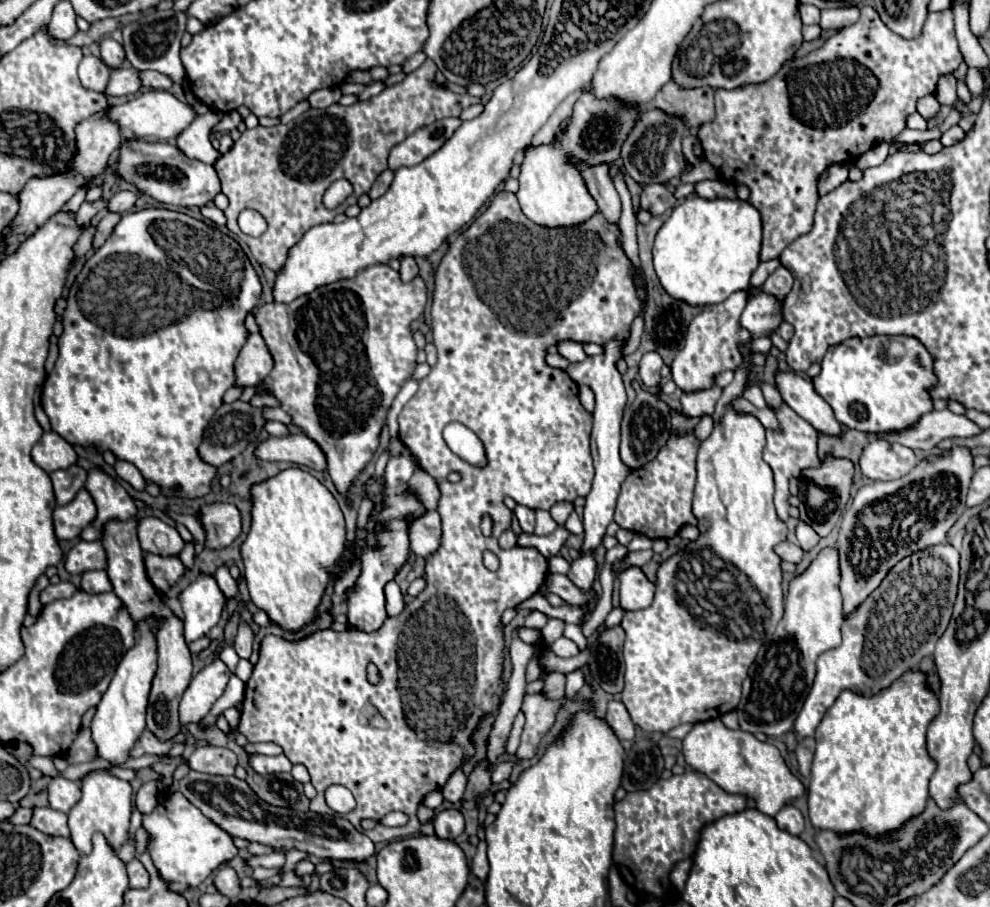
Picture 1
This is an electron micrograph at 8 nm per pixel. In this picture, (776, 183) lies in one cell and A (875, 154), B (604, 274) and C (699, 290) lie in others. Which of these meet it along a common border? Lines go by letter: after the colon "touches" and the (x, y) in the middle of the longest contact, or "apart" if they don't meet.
A: touches (871, 147)
B: apart
C: touches (761, 226)

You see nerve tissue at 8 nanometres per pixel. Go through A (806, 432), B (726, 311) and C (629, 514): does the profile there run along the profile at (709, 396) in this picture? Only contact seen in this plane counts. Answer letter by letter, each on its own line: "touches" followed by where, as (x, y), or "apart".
A: apart
B: touches (698, 389)
C: touches (689, 415)

